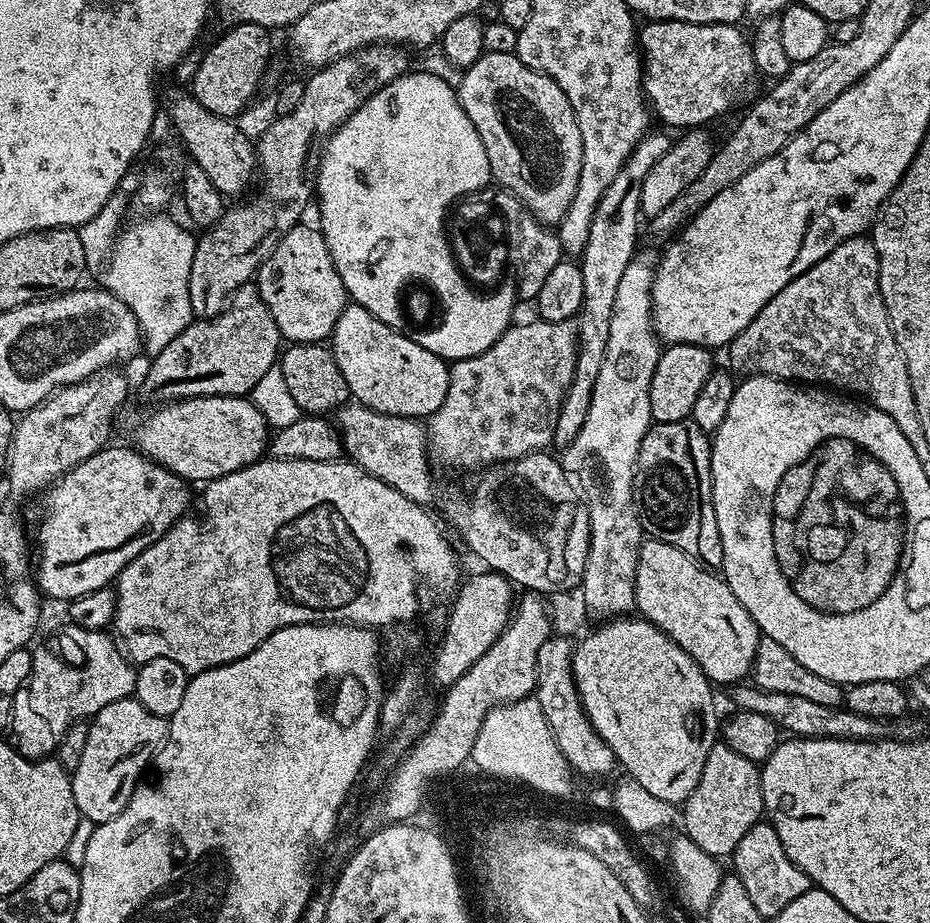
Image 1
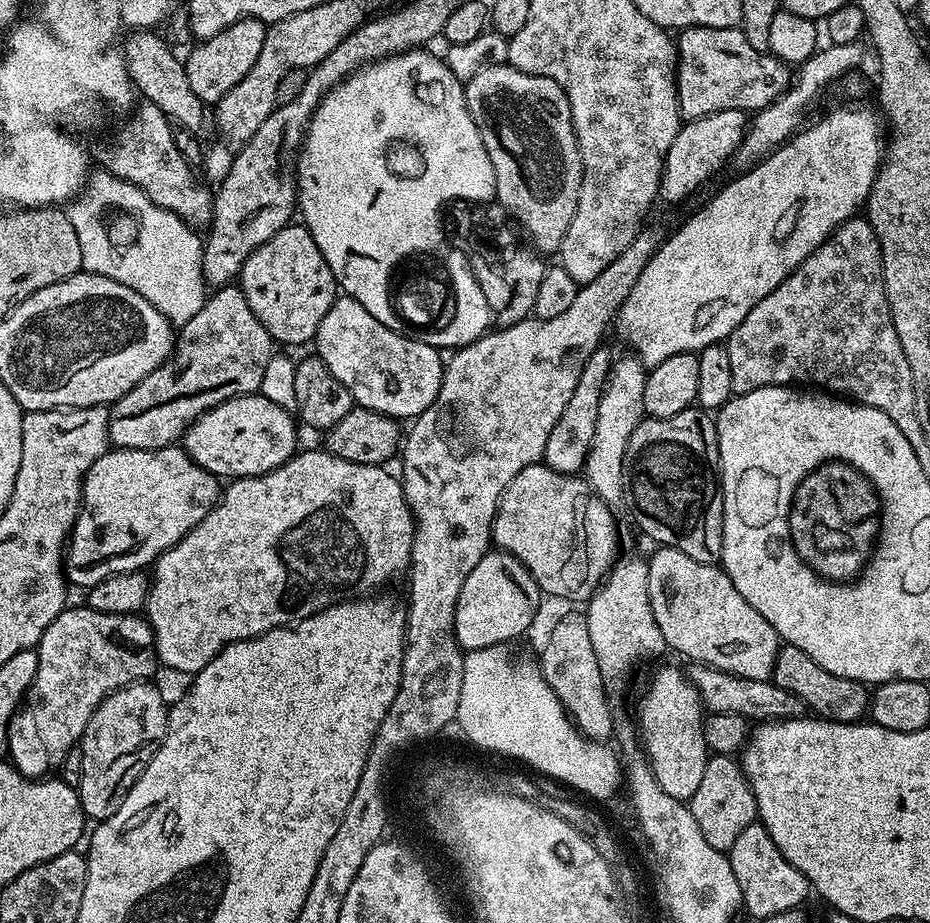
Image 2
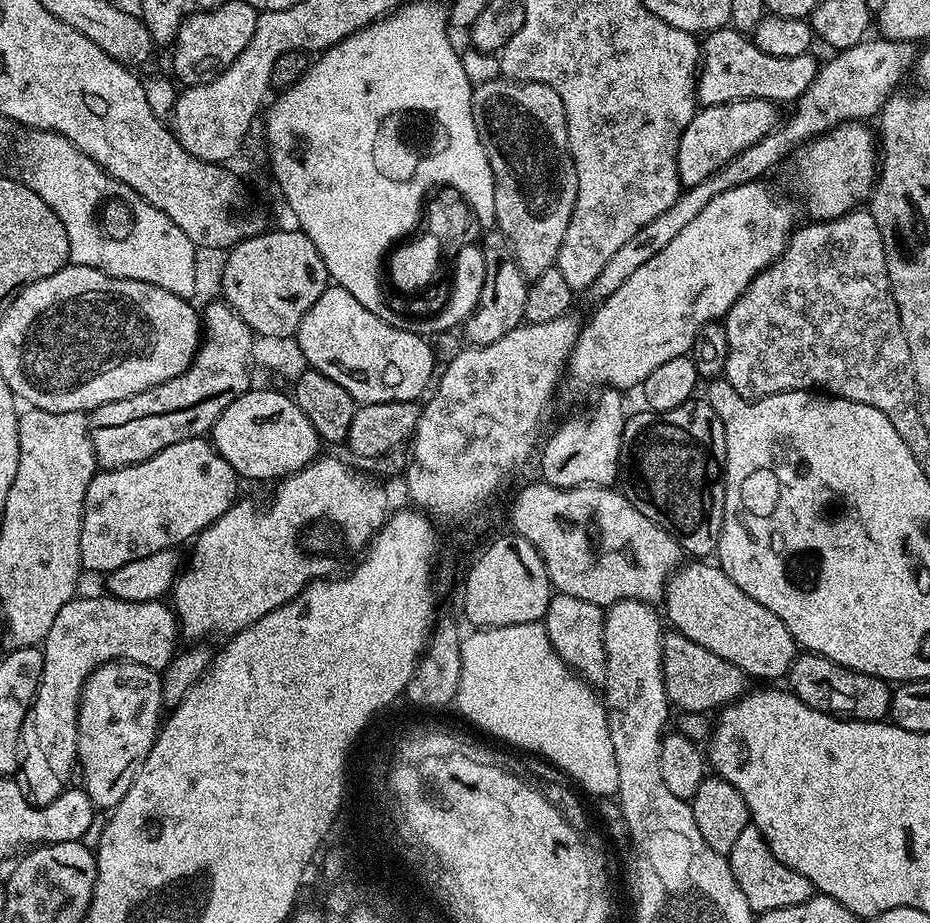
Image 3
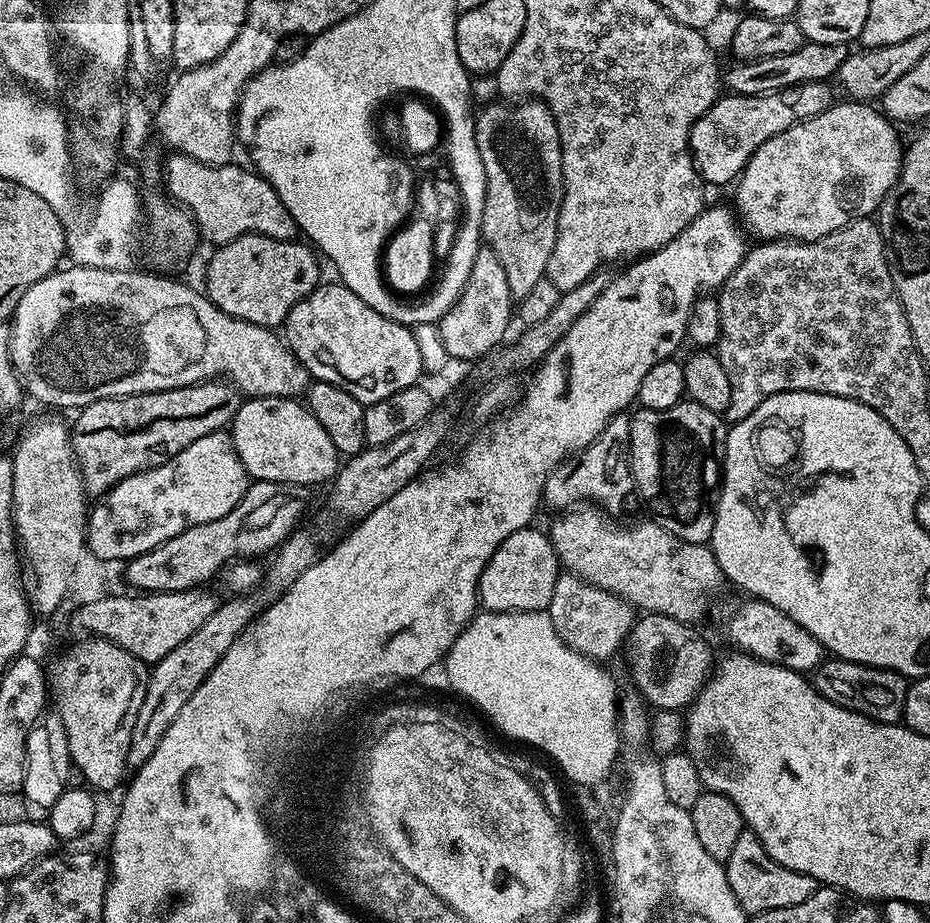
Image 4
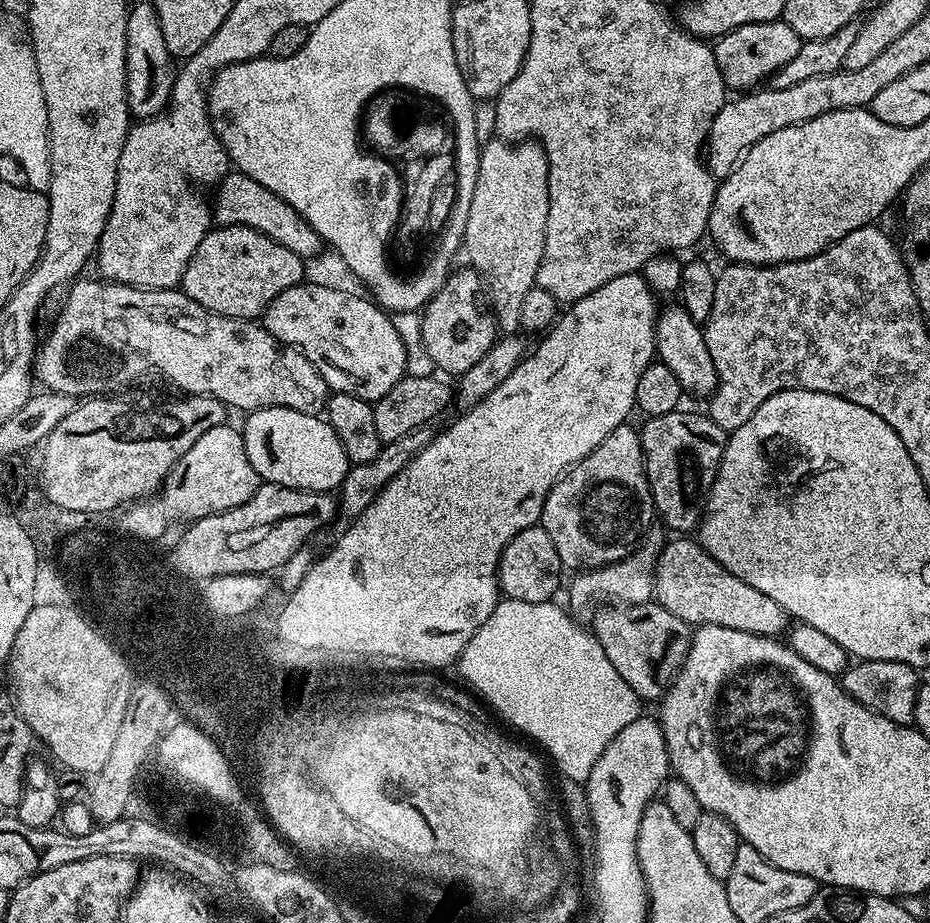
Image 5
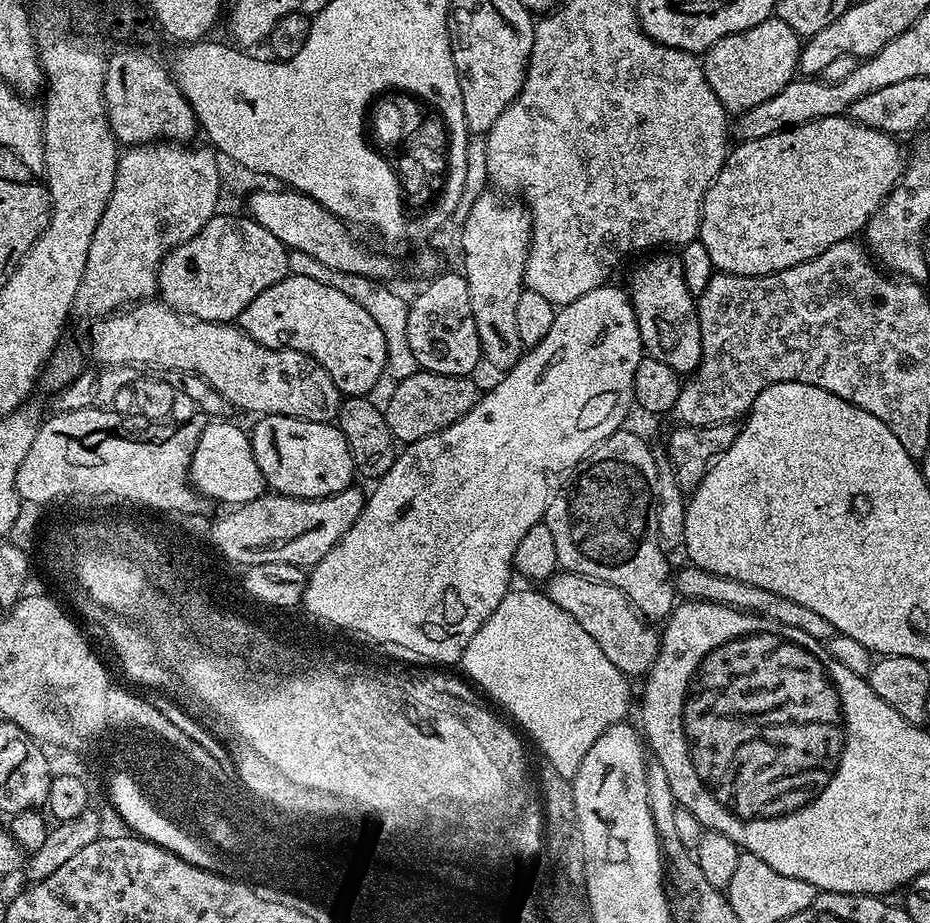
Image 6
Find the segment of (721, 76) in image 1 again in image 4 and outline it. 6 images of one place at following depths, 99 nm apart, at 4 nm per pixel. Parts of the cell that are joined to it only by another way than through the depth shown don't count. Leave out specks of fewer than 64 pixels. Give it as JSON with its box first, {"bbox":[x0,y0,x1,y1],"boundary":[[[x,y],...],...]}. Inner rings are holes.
{"bbox":[726,42,846,96],"boundary":[[[806,42],[798,50],[790,54],[778,54],[777,56],[767,56],[761,60],[742,60],[733,63],[733,68],[726,72],[726,84],[733,93],[738,96],[764,96],[768,92],[778,92],[782,88],[792,88],[795,84],[805,84],[806,82],[818,82],[819,80],[831,81],[837,75],[846,57],[845,45],[833,44],[813,44]]]}

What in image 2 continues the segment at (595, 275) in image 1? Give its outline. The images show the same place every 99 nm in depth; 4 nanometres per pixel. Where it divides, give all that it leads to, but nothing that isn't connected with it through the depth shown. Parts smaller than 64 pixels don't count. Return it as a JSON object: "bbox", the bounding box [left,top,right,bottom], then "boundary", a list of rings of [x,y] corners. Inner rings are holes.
{"bbox":[543,346,610,473],"boundary":[[[604,346],[596,348],[594,354],[590,354],[586,366],[582,366],[582,374],[578,374],[578,386],[574,386],[574,394],[570,394],[570,402],[566,402],[566,410],[562,410],[562,418],[554,422],[550,438],[546,438],[543,463],[553,468],[555,472],[579,473],[588,459],[598,418],[598,402],[604,393],[604,383],[608,381],[610,371],[610,359],[608,360],[606,348]]]}

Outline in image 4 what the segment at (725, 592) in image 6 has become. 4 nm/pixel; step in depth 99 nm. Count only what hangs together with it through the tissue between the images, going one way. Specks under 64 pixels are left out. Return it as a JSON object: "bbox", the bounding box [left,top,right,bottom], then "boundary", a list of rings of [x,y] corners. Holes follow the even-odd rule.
{"bbox":[550,502,726,626],"boundary":[[[584,502],[557,515],[560,517],[552,524],[550,539],[561,565],[586,582],[623,597],[633,609],[641,613],[657,612],[689,626],[695,625],[695,620],[702,619],[707,614],[712,599],[719,594],[720,587],[725,587],[726,584],[724,571],[718,566],[711,547],[708,544],[686,542],[670,534],[670,530],[666,530],[652,518],[640,520],[637,524],[615,524],[604,512],[607,511],[603,507]]]}

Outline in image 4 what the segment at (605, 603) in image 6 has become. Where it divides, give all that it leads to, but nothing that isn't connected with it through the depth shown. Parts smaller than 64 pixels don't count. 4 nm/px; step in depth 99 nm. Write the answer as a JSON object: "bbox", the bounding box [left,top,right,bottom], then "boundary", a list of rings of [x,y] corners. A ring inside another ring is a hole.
{"bbox":[626,612,714,712],"boundary":[[[657,612],[641,615],[626,637],[628,664],[632,667],[635,691],[653,709],[680,712],[695,700],[714,668],[714,656],[708,644],[696,633],[695,627],[678,622]],[[641,619],[641,620],[640,620]],[[677,680],[680,684],[675,684]]]}

